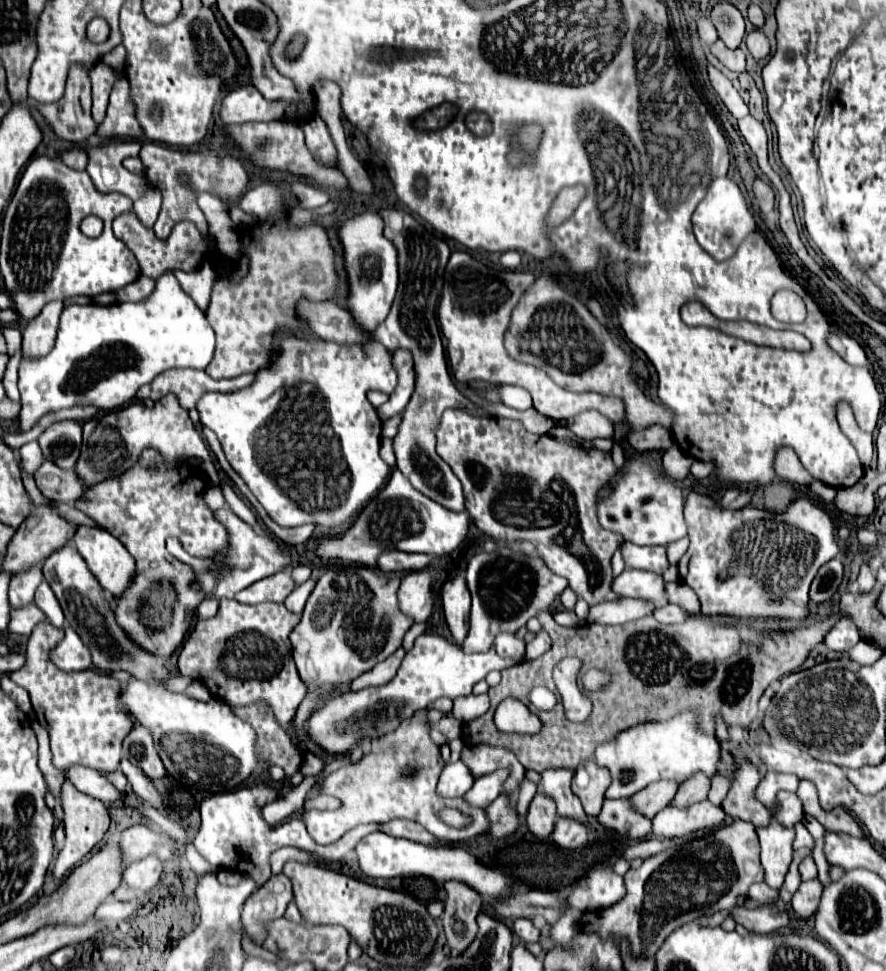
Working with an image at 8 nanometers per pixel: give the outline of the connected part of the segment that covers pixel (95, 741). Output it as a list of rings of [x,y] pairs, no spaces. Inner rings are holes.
[[[50,621],[34,627],[26,651],[26,667],[10,673],[10,679],[30,693],[38,723],[50,733],[54,765],[66,769],[70,765],[86,765],[98,771],[114,771],[122,759],[122,739],[130,733],[132,721],[120,705],[122,683],[100,675],[94,669],[62,671],[48,659],[48,649],[62,639],[64,631]]]

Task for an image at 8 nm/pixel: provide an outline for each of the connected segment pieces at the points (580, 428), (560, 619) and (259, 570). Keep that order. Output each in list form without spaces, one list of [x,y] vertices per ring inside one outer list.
[[[582,411],[566,421],[568,429],[582,439],[612,439],[612,423],[598,411]]]
[[[556,611],[554,613],[554,621],[558,623],[558,625],[564,625],[564,627],[576,627],[578,623],[580,623],[580,619],[576,617],[576,613],[574,611]]]
[[[216,509],[214,511],[214,517],[226,527],[228,531],[228,551],[232,551],[232,555],[216,555],[214,559],[202,559],[202,557],[192,557],[184,551],[182,543],[176,538],[168,538],[166,541],[166,548],[178,561],[186,563],[192,567],[192,571],[196,573],[196,587],[198,591],[202,591],[206,597],[214,597],[214,599],[222,599],[222,597],[228,597],[232,599],[238,591],[242,591],[244,587],[264,579],[264,577],[270,577],[278,571],[282,571],[290,561],[292,557],[286,555],[280,545],[268,537],[268,535],[262,535],[262,533],[256,533],[250,525],[246,525],[240,517],[236,517],[230,509]]]

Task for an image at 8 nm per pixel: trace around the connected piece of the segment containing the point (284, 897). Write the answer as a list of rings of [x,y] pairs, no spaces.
[[[284,873],[272,875],[244,903],[242,927],[244,933],[258,945],[266,939],[266,923],[284,915],[286,905],[294,899],[292,883]]]

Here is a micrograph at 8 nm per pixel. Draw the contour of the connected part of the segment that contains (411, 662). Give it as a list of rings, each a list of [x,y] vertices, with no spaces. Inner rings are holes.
[[[420,635],[414,647],[402,659],[402,665],[398,667],[394,679],[390,679],[386,685],[348,691],[314,709],[304,723],[306,735],[324,753],[346,755],[366,741],[372,743],[374,739],[396,731],[402,719],[410,719],[410,715],[414,715],[418,709],[428,709],[428,705],[440,697],[456,699],[460,695],[470,695],[472,685],[482,681],[490,671],[502,671],[510,665],[514,665],[514,661],[498,657],[494,649],[468,655],[456,643],[444,639],[442,635]]]

